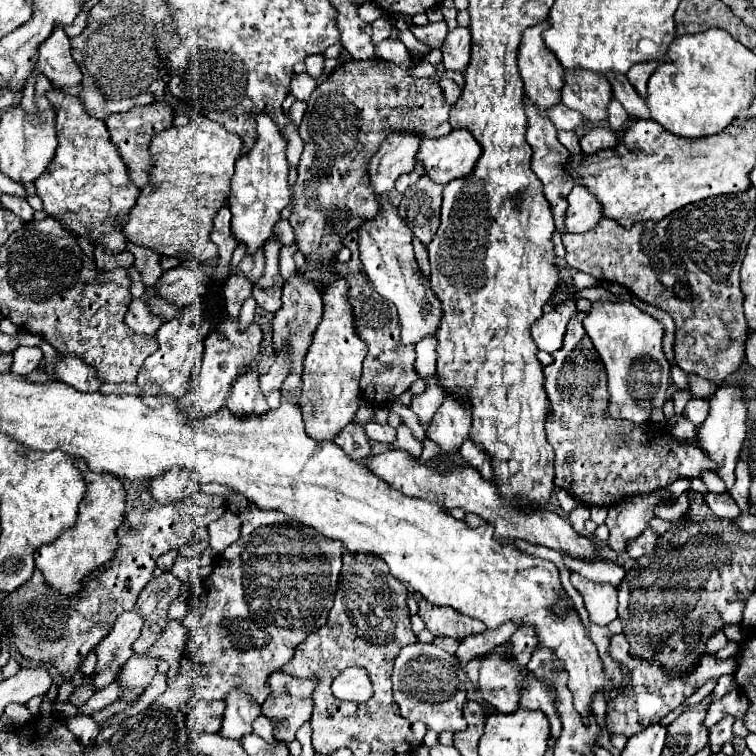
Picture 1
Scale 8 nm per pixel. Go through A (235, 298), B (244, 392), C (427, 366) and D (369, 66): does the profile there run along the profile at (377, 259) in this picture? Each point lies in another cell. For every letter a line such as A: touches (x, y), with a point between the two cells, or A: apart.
A: apart
B: apart
C: touches (423, 339)
D: touches (370, 217)

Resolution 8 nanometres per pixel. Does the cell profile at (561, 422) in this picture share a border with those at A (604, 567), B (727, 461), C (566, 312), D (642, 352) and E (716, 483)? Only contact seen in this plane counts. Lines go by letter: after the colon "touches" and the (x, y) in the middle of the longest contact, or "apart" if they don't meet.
A: apart
B: touches (707, 453)
C: touches (564, 333)
D: touches (607, 378)
E: touches (706, 470)

